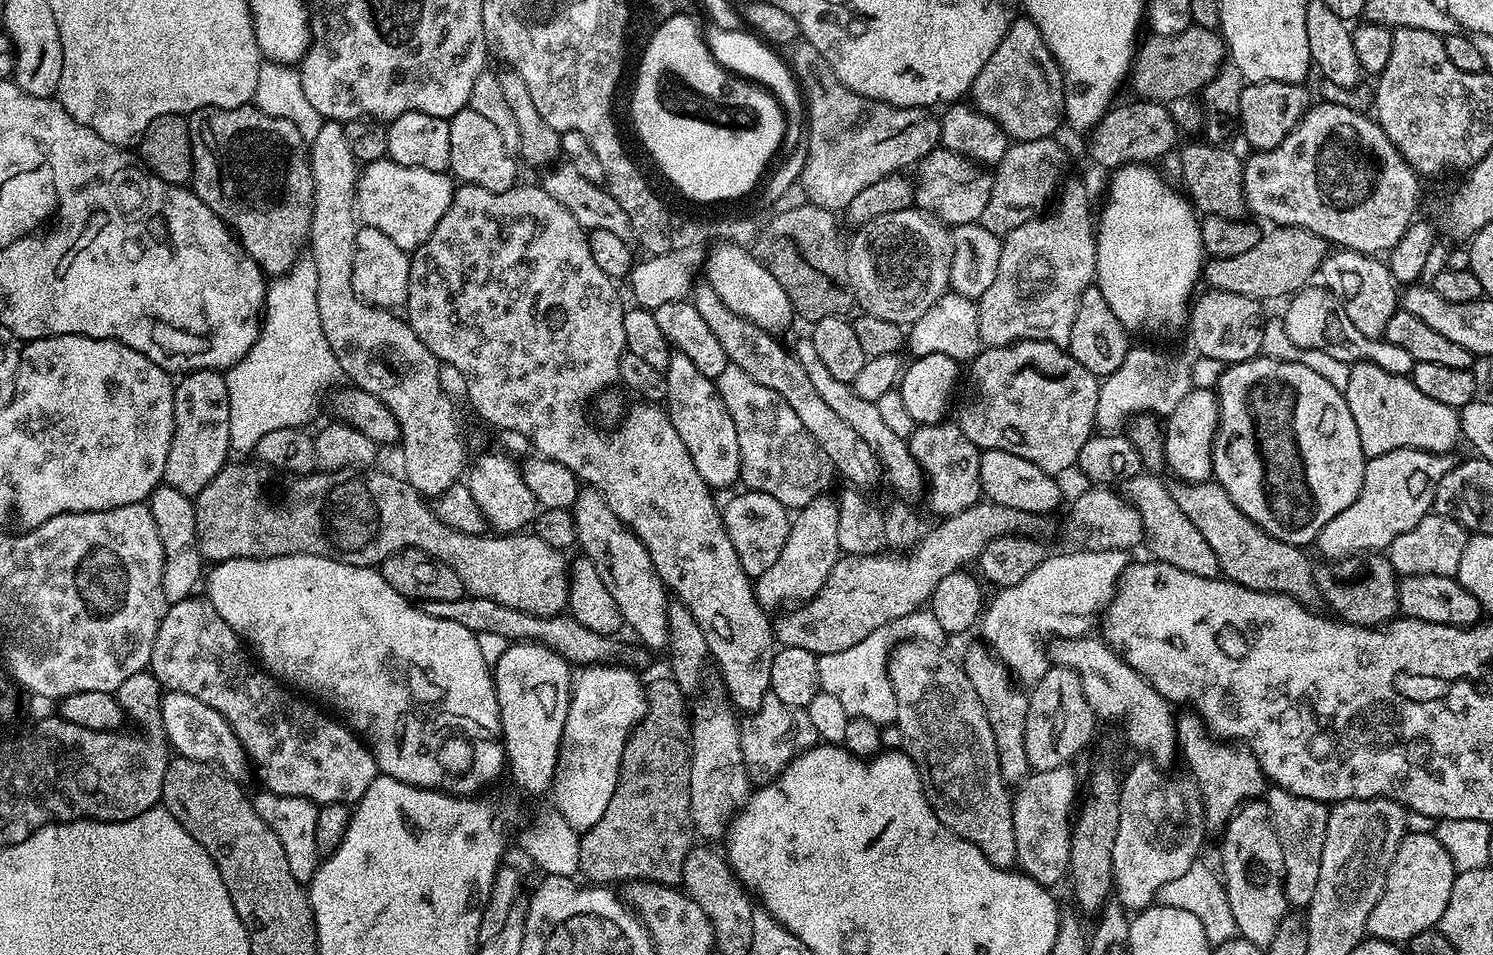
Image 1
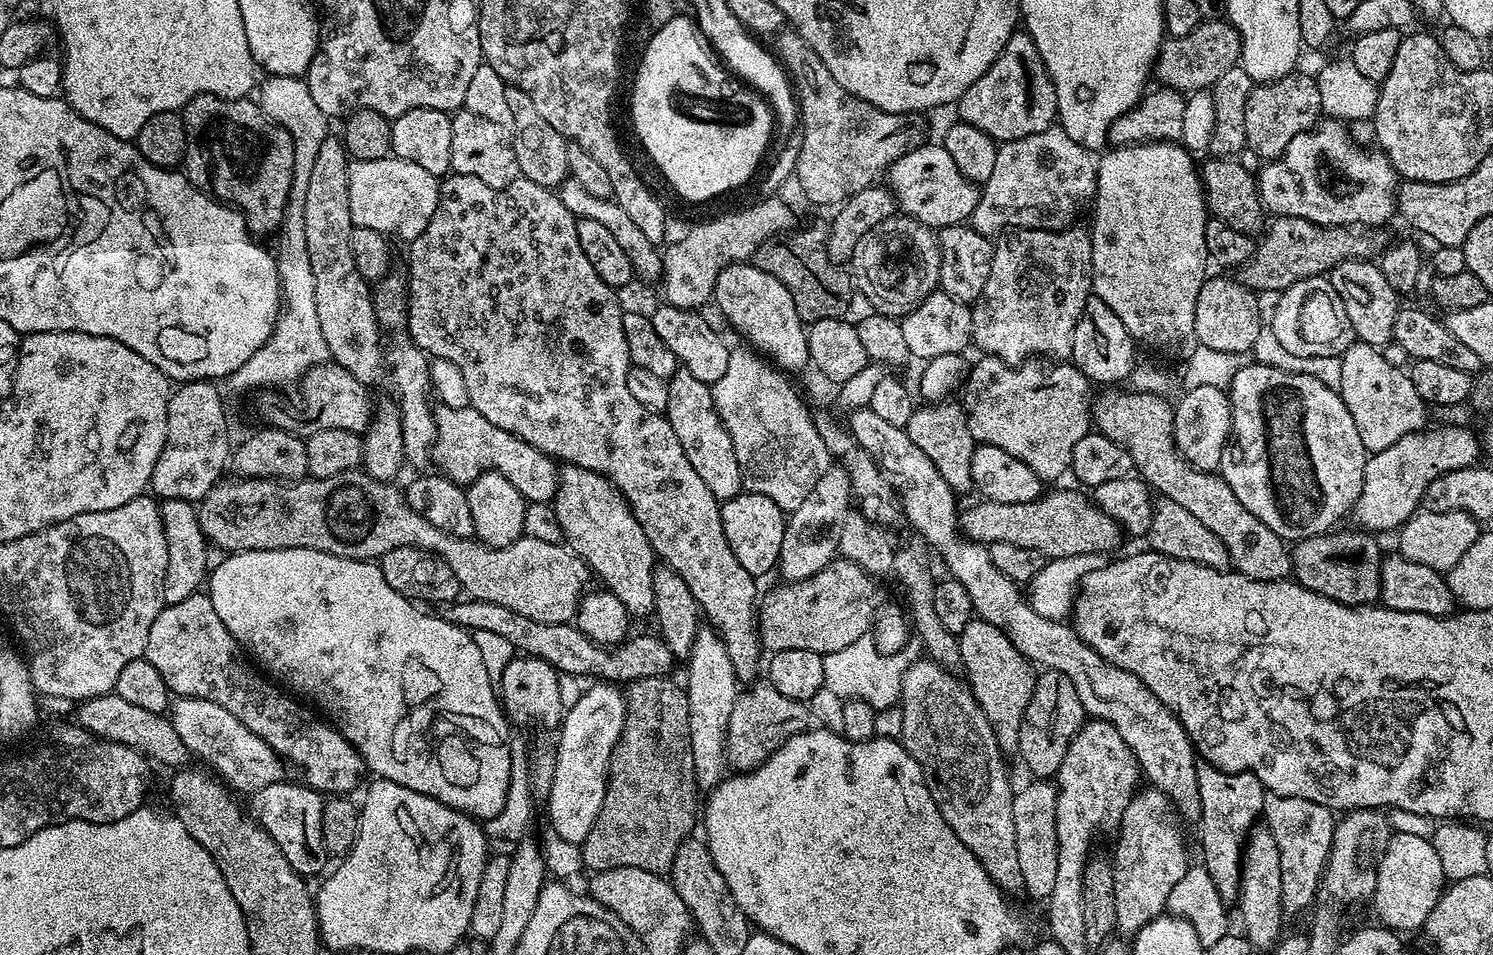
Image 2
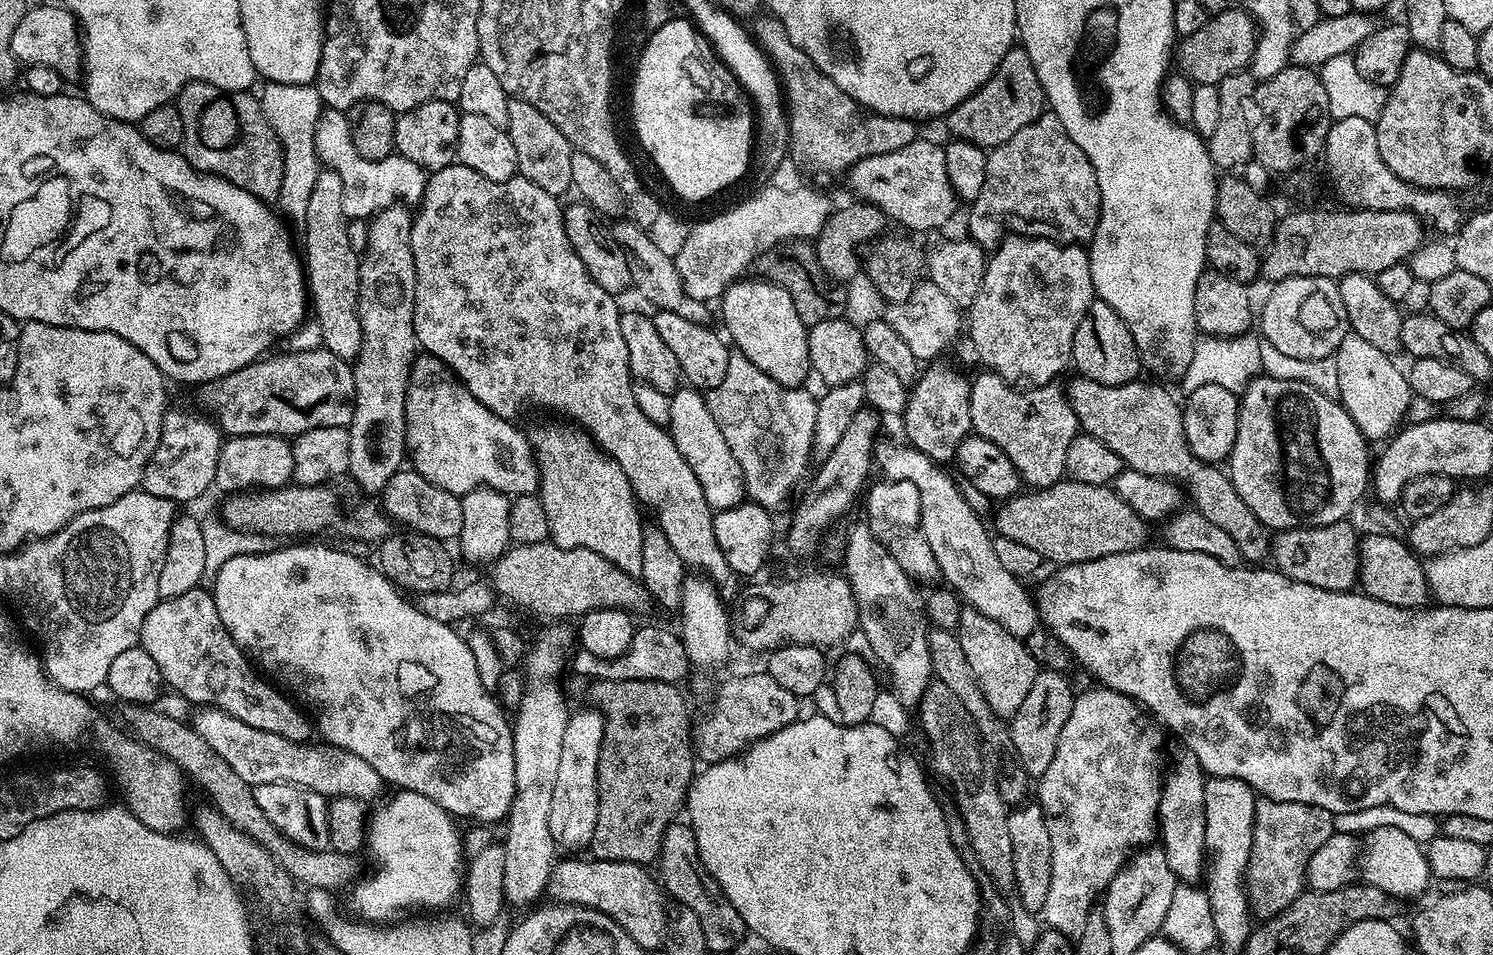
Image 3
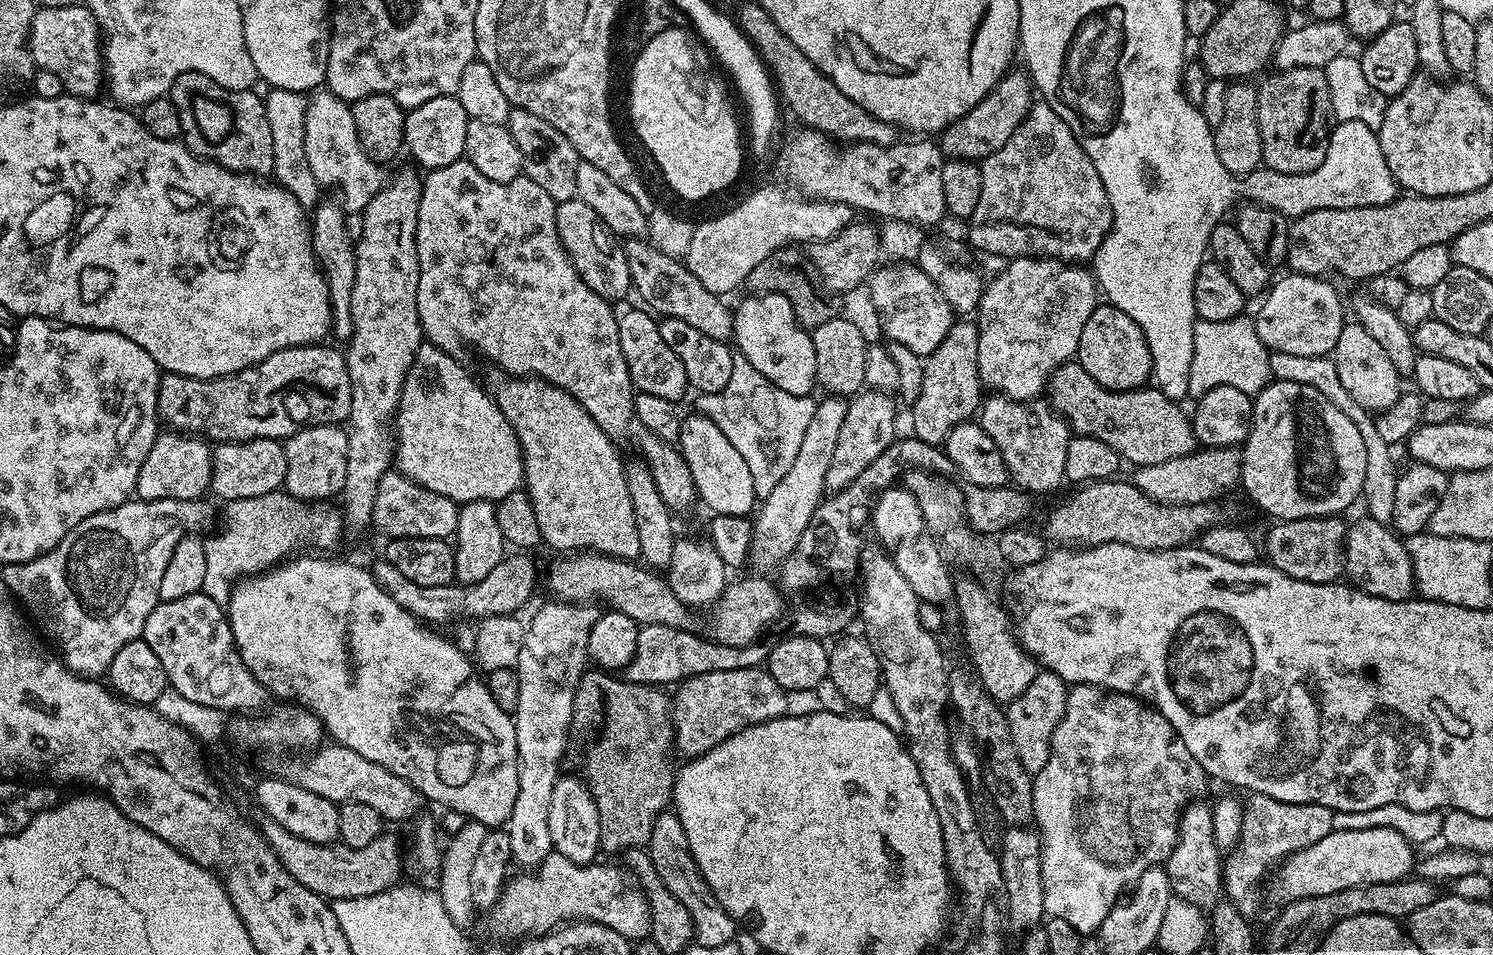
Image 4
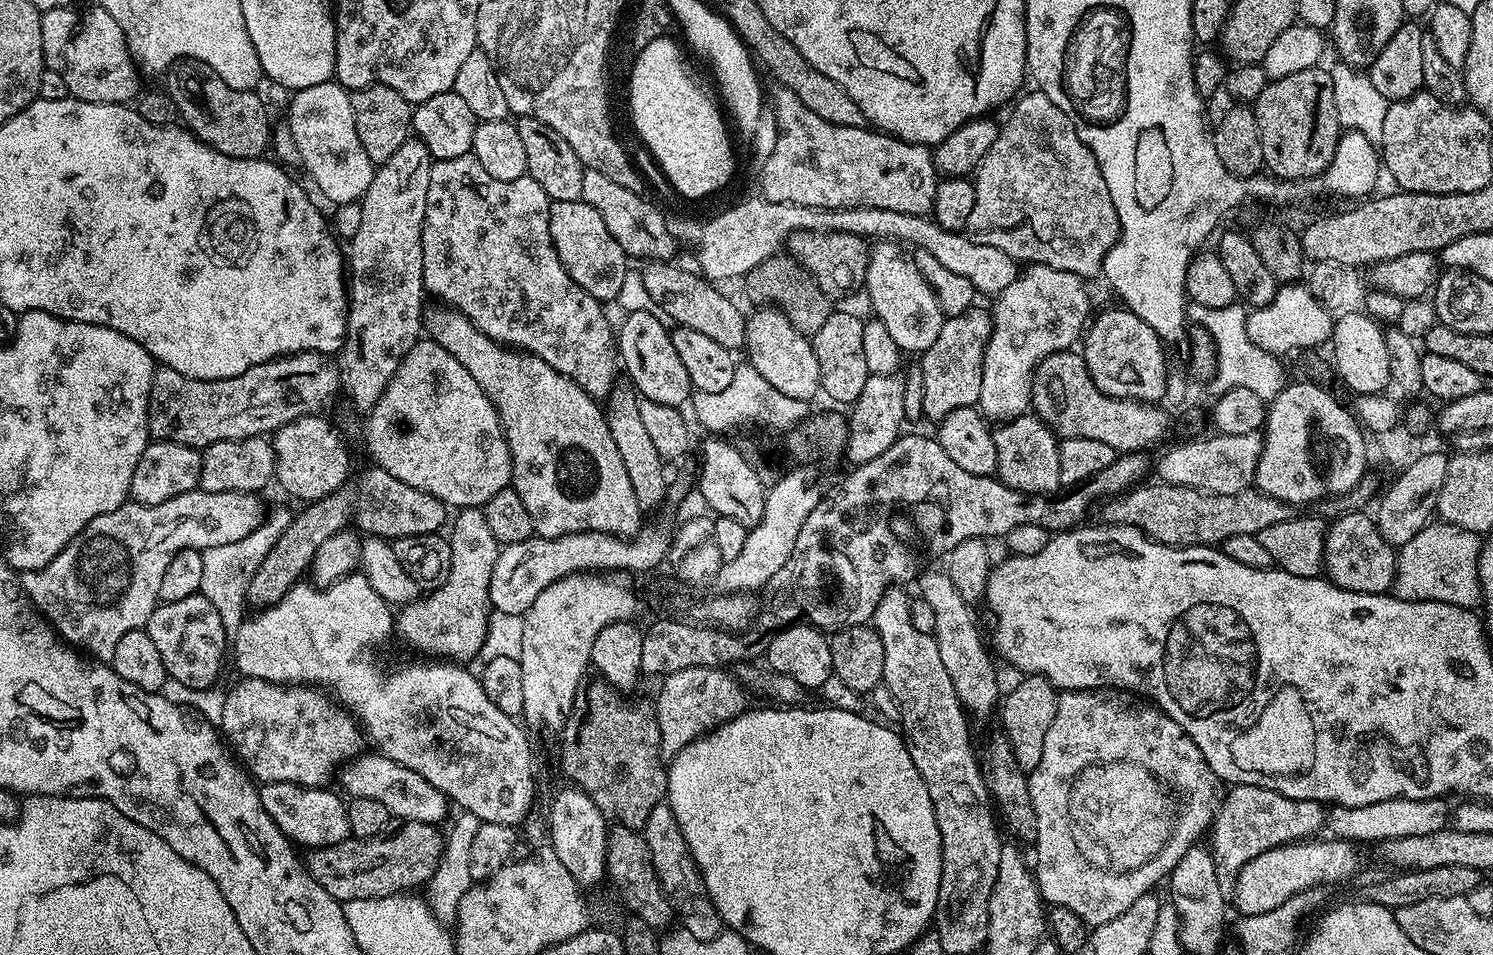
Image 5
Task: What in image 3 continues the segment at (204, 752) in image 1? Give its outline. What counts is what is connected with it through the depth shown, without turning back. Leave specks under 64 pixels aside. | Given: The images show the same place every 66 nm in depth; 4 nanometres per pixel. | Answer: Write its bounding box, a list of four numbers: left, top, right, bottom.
[194,707,386,802]

